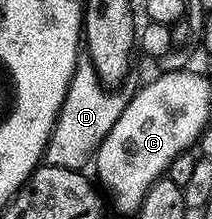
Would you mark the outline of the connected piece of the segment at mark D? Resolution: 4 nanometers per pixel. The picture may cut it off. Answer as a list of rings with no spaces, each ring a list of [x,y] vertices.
[[[87,59],[78,60],[63,107],[53,124],[49,142],[45,148],[44,164],[68,169],[81,169],[90,164],[101,141],[111,131],[124,111],[126,94],[105,86],[95,67]]]

